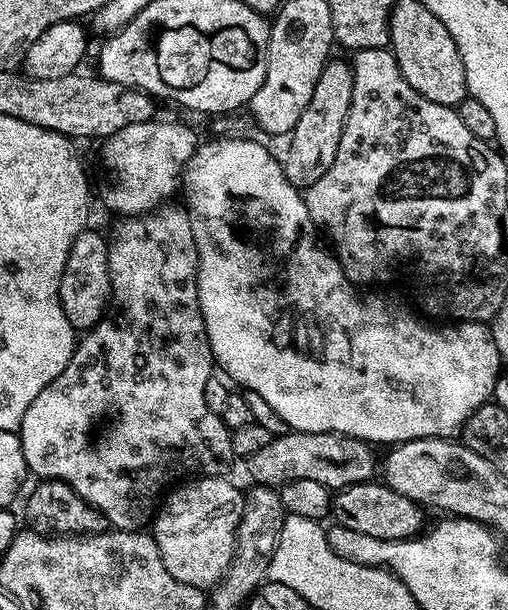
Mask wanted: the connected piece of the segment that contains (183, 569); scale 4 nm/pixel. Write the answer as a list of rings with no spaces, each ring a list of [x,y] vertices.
[[[202,476],[174,487],[156,509],[155,519],[151,524],[151,535],[159,546],[163,566],[167,566],[167,570],[171,570],[171,574],[179,578],[179,582],[187,582],[202,590],[212,589],[222,580],[233,560],[233,548],[237,544],[237,527],[244,505],[242,489],[237,489],[225,476]]]

